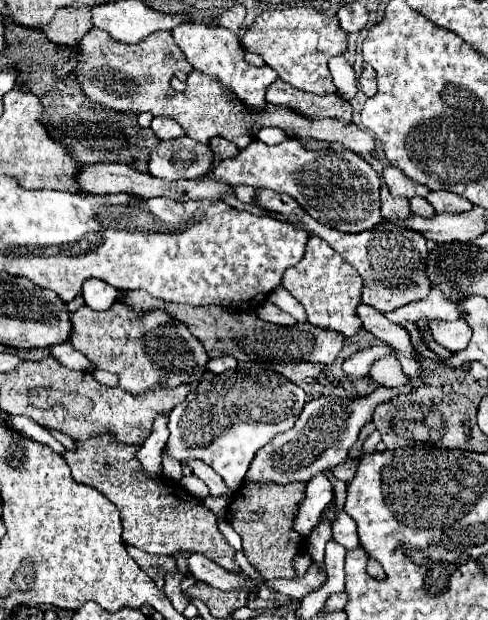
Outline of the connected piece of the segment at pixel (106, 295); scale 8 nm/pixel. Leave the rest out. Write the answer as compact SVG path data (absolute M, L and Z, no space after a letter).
M87 279L87 283L83 283L81 295L85 299L85 305L95 311L107 311L121 297L115 287L103 283L101 279Z

